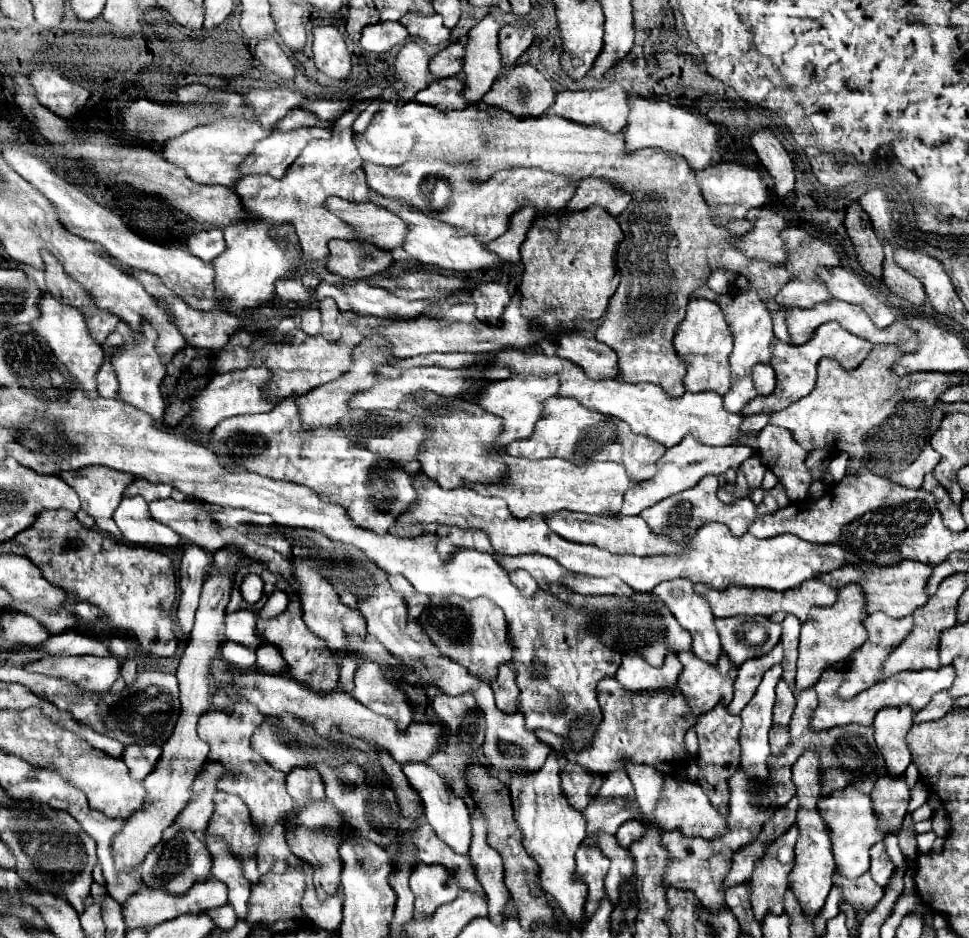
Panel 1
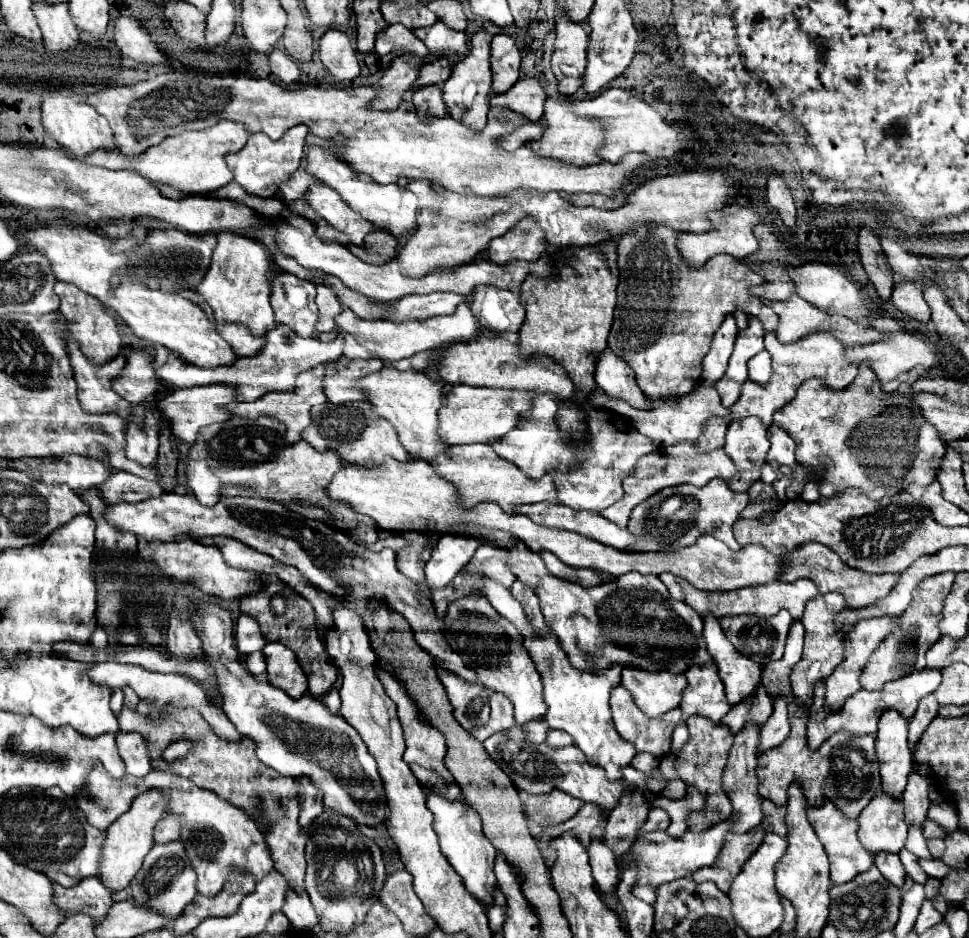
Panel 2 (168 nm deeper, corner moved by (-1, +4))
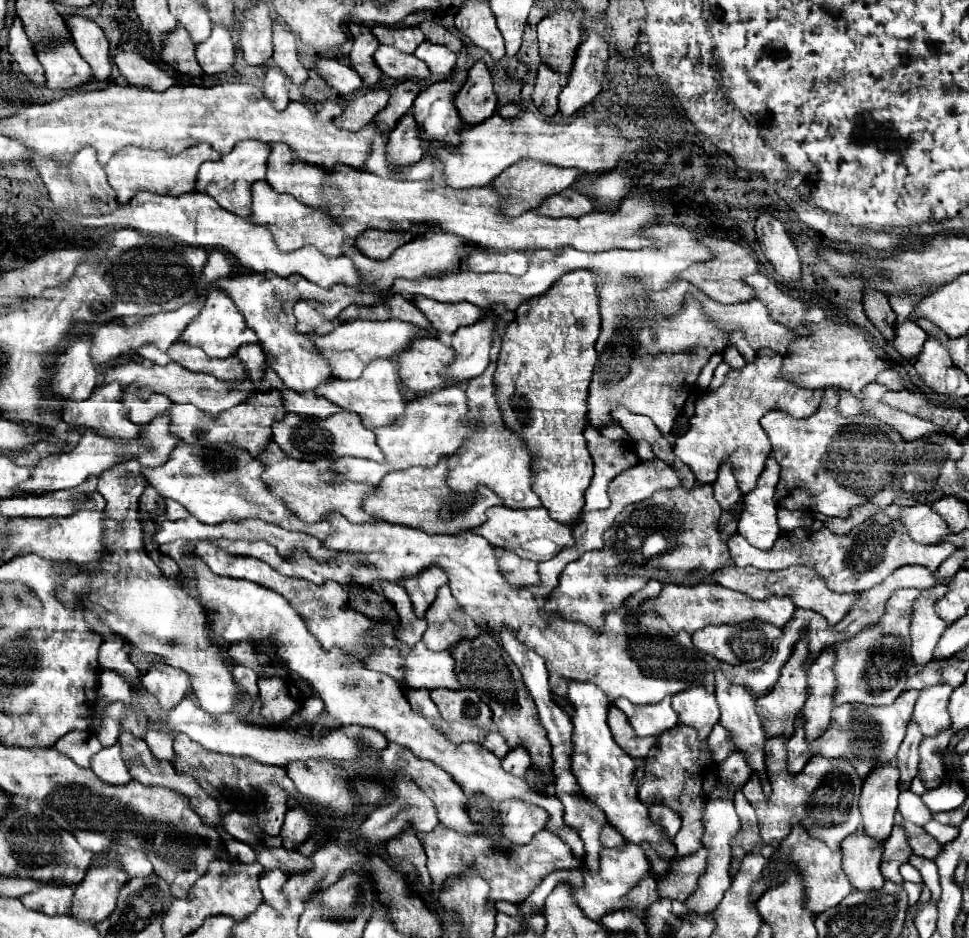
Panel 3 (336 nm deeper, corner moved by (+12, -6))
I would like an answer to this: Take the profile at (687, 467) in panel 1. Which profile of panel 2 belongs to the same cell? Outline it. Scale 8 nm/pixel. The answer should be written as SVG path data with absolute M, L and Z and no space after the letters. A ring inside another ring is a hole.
M680 442L680 444L674 444L674 446L662 448L662 450L654 450L654 452L646 454L646 456L642 456L636 462L634 470L622 480L624 496L618 502L614 502L612 506L604 508L600 514L606 520L610 520L610 522L614 522L614 524L618 524L622 528L626 528L632 508L636 504L644 502L654 492L658 492L658 490L662 490L666 486L678 486L678 484L704 486L704 484L708 484L714 478L722 478L722 480L728 482L734 476L734 472L736 472L736 468L734 468L732 460L728 458L728 454L724 450L714 450L714 452L708 452L708 454L700 454L700 452L696 452L694 444L690 444L690 442Z

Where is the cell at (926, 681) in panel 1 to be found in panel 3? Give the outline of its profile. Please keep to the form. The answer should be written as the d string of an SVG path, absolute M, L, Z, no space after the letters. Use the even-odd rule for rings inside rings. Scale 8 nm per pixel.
M905 690L893 704L889 706L865 706L865 704L841 704L833 708L833 720L829 728L819 736L817 740L807 740L805 738L805 718L799 716L795 720L795 732L787 742L787 768L789 772L797 774L803 770L803 766L809 762L813 754L821 756L839 756L839 758L849 758L861 778L873 768L879 766L881 762L895 760L897 748L903 742L907 722L913 712L913 704L919 698L919 690Z

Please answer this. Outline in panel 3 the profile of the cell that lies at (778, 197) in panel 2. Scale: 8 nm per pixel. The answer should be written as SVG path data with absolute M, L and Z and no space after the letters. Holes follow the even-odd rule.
M763 212L755 222L755 232L767 260L775 266L779 276L797 282L801 276L801 262L783 224L769 212Z

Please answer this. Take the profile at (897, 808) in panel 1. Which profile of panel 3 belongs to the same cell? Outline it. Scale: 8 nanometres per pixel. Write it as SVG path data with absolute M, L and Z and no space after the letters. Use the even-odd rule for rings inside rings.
M857 830L849 834L841 842L843 850L843 870L853 882L855 890L877 890L883 886L883 878L879 872L881 862L881 842L865 834L863 830Z

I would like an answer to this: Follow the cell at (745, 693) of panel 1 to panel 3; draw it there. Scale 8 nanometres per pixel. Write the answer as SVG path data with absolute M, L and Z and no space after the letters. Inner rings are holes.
M719 722L713 726L707 742L709 742L709 748L713 750L715 762L723 762L723 760L733 752L733 750L731 750L731 748L733 748L731 736L729 736L729 732L727 732Z

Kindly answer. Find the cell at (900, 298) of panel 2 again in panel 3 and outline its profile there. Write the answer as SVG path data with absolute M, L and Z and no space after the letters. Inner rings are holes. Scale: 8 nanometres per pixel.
M913 320L895 322L895 336L893 346L905 360L915 360L915 356L921 352L921 346L925 342L927 334L923 328L919 328Z

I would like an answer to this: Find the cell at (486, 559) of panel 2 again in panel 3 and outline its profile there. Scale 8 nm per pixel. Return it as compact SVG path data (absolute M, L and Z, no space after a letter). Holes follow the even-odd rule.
M447 584L439 588L435 602L425 614L425 620L427 630L423 634L423 642L429 646L429 650L447 650L465 636L475 638L481 630L479 624L453 598Z

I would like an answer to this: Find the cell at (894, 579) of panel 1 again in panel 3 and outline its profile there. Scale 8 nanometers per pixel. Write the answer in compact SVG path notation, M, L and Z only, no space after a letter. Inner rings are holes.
M725 566L715 572L717 582L721 586L727 586L737 592L745 592L751 598L769 598L769 596L791 596L793 604L797 608L809 608L819 612L821 616L827 618L829 624L837 624L849 610L851 606L859 600L861 594L839 594L827 588L825 580L809 566L789 566L785 570L777 572L765 572L765 570L755 570L755 568L739 568L739 566Z

